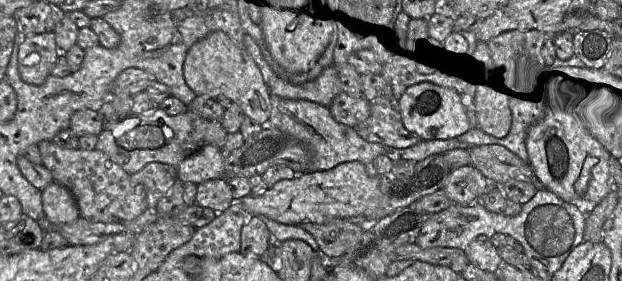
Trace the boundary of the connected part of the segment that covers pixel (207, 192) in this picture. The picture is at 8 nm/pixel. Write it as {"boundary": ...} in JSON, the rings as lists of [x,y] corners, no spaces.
{"boundary":[[[217,178],[197,185],[195,203],[210,208],[218,214],[230,208],[234,203],[227,178]]]}

